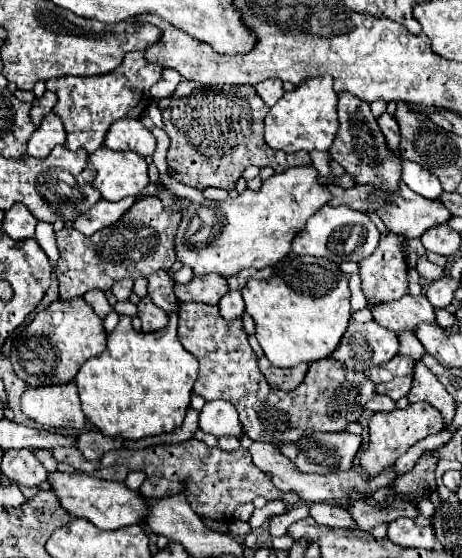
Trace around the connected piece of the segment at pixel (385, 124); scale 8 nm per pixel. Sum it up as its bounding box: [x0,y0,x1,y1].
[378,113,400,157]

